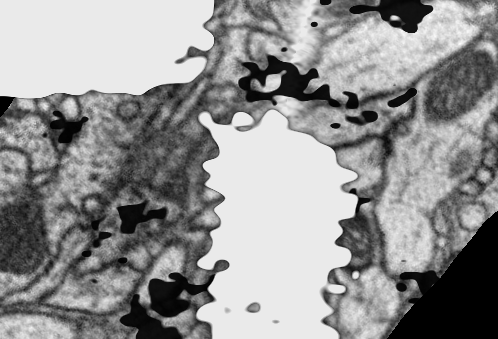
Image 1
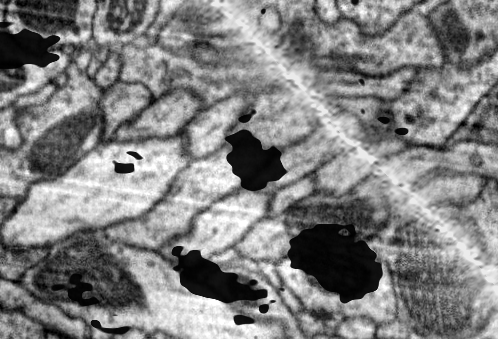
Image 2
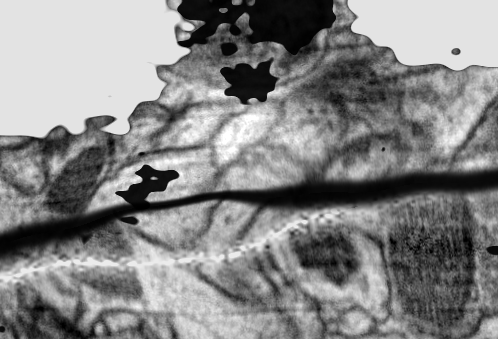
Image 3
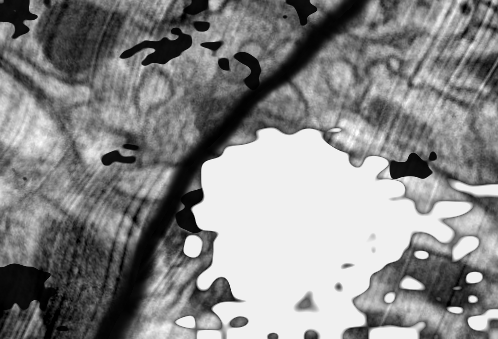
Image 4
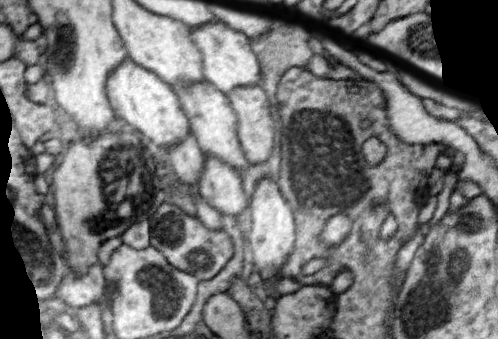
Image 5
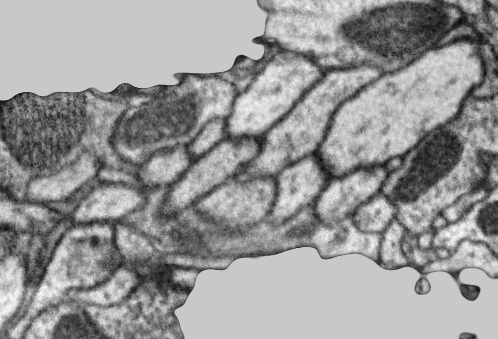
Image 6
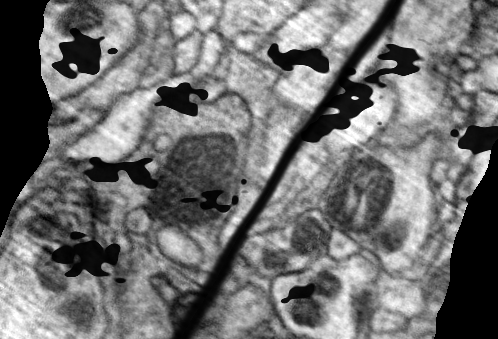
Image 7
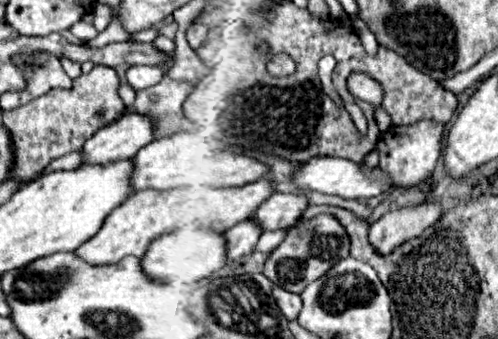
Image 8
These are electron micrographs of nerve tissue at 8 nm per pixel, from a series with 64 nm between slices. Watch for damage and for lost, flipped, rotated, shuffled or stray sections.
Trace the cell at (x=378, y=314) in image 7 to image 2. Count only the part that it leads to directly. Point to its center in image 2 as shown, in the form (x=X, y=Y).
(x=395, y=331)

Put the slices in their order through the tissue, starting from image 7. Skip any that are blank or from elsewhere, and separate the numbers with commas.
7, 5, 8, 4, 1, 6, 2, 3

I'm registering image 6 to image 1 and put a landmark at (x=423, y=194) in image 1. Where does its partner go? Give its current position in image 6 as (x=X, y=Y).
(x=301, y=3)

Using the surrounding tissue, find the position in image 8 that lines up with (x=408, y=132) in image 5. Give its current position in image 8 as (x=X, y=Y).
(x=267, y=30)

